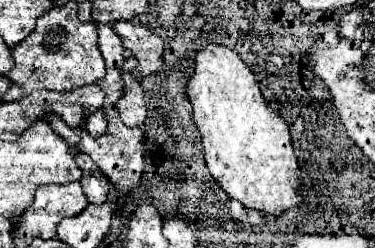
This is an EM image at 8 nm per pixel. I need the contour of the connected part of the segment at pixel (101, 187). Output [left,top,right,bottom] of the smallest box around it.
[75,153,109,203]

